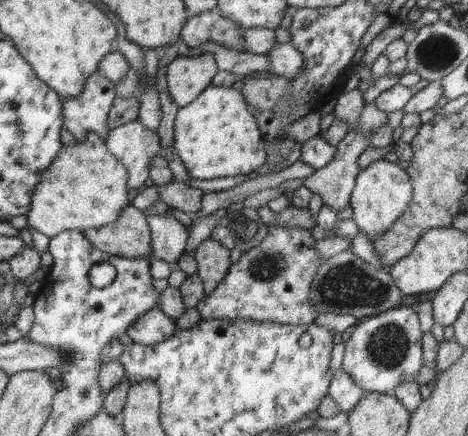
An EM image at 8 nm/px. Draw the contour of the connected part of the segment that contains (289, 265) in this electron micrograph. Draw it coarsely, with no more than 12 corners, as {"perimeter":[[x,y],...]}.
{"perimeter":[[269,225],[195,306],[293,326],[325,261],[307,228]]}

